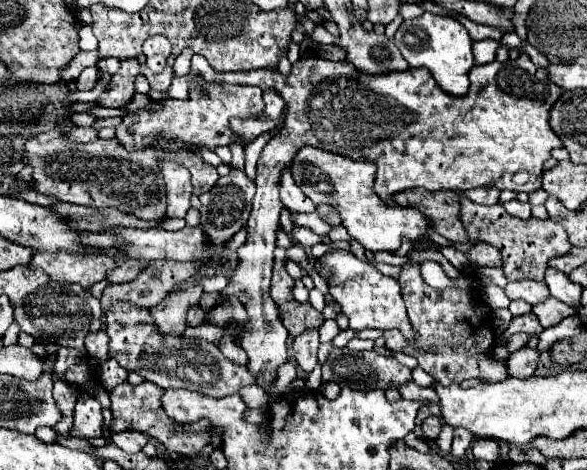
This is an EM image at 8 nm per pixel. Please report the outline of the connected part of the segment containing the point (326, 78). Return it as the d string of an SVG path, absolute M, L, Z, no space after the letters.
M523 52L515 60L507 62L489 62L483 66L473 66L471 70L471 88L465 96L453 96L439 90L435 78L425 68L409 68L393 74L361 74L353 70L347 62L333 62L319 56L299 58L289 74L281 74L277 68L273 70L253 70L253 72L215 72L209 62L195 54L191 60L191 70L185 76L175 76L167 96L175 100L185 100L189 90L197 86L197 78L205 82L217 84L241 84L241 86L259 86L261 90L275 90L285 100L285 122L283 128L271 136L265 144L259 164L257 164L257 192L253 198L253 210L247 222L249 238L237 250L239 264L231 282L221 292L203 292L199 305L207 312L221 295L234 295L243 302L249 312L249 322L245 322L247 332L241 336L241 346L249 356L247 368L255 374L257 386L265 388L275 380L275 368L287 362L287 330L277 316L277 304L269 296L271 268L273 268L273 250L275 250L275 234L279 226L279 214L283 202L279 198L279 174L285 166L291 164L297 150L305 144L335 152L341 156L349 156L353 160L369 160L377 166L377 184L373 190L385 202L391 202L391 196L399 190L407 188L427 188L427 190L455 190L465 192L477 186L495 186L499 190L515 190L515 192L535 192L541 188L543 162L551 156L551 150L561 146L561 140L553 134L549 126L549 110L553 102L559 98L561 88L549 82L545 68L535 66L531 58Z

